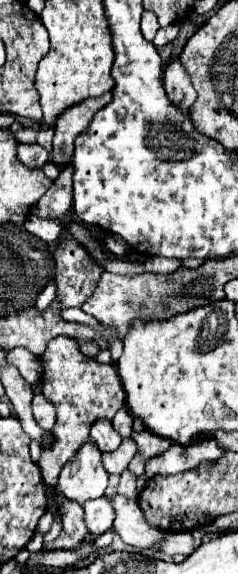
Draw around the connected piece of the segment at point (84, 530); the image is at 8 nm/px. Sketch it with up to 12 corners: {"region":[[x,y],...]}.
{"region":[[66,499],[62,533],[42,551],[80,549],[90,537],[84,509]]}

